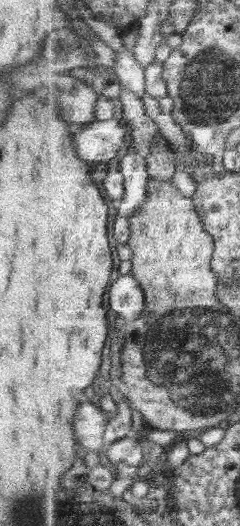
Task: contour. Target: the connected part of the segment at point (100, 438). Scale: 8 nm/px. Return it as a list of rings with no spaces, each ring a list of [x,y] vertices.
[[[84,399],[77,411],[75,431],[81,451],[99,451],[104,444],[108,417],[101,408]]]

